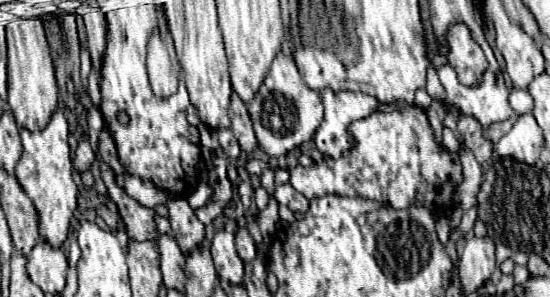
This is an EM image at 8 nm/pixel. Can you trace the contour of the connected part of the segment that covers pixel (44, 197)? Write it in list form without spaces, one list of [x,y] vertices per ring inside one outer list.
[[[56,111],[40,133],[30,133],[20,129],[22,137],[22,157],[16,165],[16,177],[22,185],[22,191],[34,201],[34,209],[38,209],[38,231],[42,233],[42,241],[54,245],[54,249],[62,247],[68,237],[70,219],[76,209],[78,187],[72,179],[72,159],[68,147],[68,123],[62,111]]]

